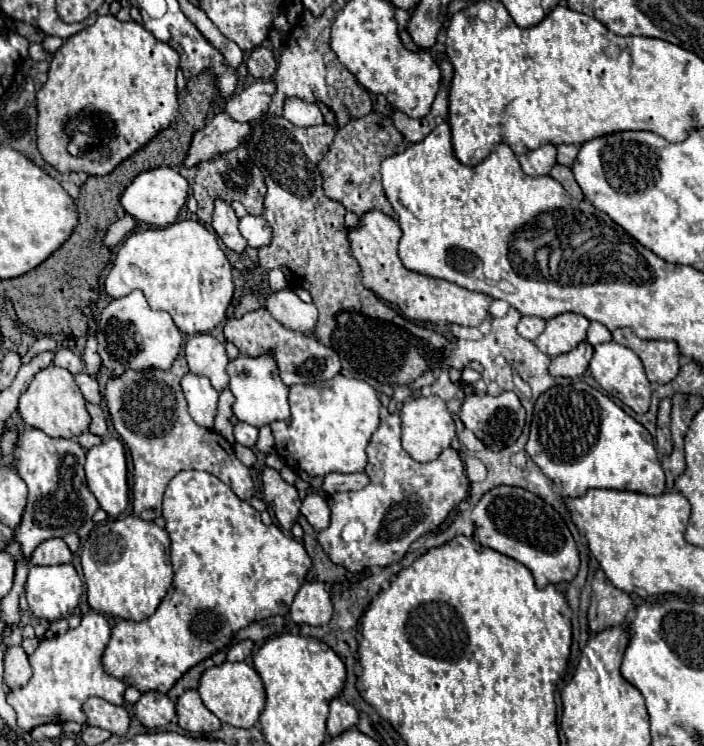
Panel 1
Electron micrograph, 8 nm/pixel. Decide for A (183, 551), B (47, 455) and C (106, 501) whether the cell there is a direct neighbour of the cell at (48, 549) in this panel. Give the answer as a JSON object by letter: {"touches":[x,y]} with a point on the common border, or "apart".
{"A":"apart","B":{"touches":[44,541]},"C":"apart"}

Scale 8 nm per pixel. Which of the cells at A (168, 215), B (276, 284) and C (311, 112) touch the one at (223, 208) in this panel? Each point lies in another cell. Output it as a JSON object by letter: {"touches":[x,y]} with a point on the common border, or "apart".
{"A":"apart","B":"apart","C":"apart"}

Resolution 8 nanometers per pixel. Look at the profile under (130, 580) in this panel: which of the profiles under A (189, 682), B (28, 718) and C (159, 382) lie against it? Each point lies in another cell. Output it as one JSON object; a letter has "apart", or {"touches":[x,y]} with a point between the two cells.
{"A":"apart","B":{"touches":[98,612]},"C":{"touches":[141,517]}}

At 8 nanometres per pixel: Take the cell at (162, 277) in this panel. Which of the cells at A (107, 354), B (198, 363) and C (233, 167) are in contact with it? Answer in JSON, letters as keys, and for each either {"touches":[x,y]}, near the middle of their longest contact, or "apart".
{"A":{"touches":[153,309]},"B":{"touches":[197,333]},"C":{"touches":[199,221]}}

